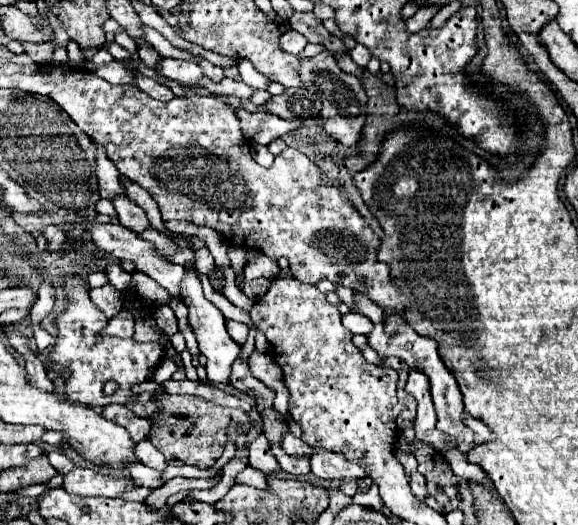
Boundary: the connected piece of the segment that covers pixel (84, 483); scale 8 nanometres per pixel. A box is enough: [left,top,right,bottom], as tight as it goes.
[64,467,136,499]

